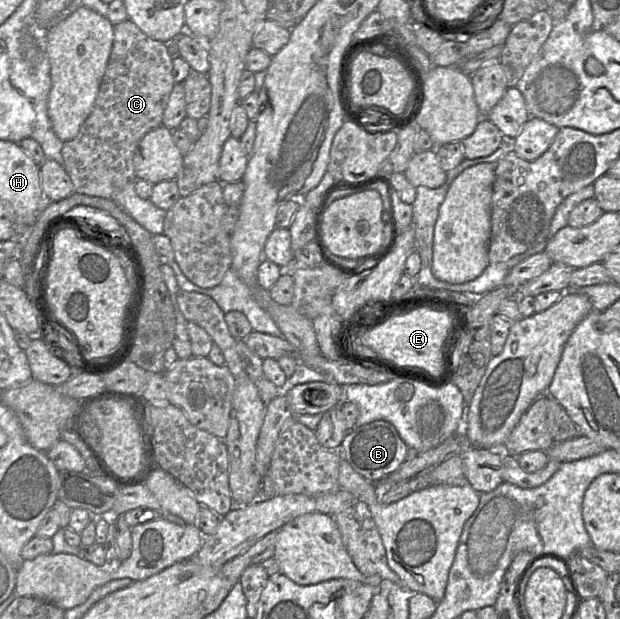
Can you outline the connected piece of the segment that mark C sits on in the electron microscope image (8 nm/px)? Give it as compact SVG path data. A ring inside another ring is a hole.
M131 20L114 25L114 41L94 107L72 140L64 142L63 167L74 191L90 196L114 199L128 183L135 183L134 154L138 143L149 131L162 125L163 112L175 85L172 74L173 55L169 46L143 33Z

